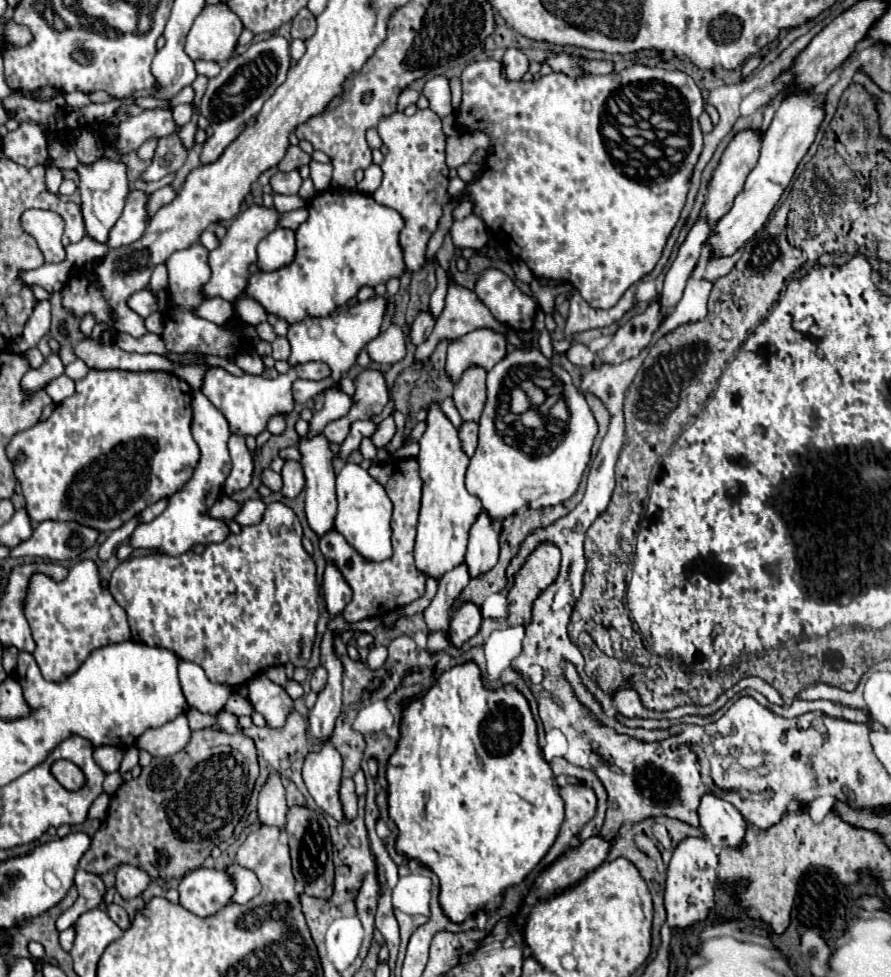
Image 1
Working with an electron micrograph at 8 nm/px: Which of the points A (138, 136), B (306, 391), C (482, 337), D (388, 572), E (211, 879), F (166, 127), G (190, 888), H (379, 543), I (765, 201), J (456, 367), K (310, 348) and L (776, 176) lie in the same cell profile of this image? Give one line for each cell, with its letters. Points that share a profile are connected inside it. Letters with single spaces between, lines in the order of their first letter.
A F
B K
C J
D
E G
H
I L

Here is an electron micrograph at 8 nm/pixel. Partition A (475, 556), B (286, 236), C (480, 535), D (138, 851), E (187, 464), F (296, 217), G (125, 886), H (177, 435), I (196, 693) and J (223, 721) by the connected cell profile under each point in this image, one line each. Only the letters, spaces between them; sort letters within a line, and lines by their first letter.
A C
B
D
E H
F
G
I
J

